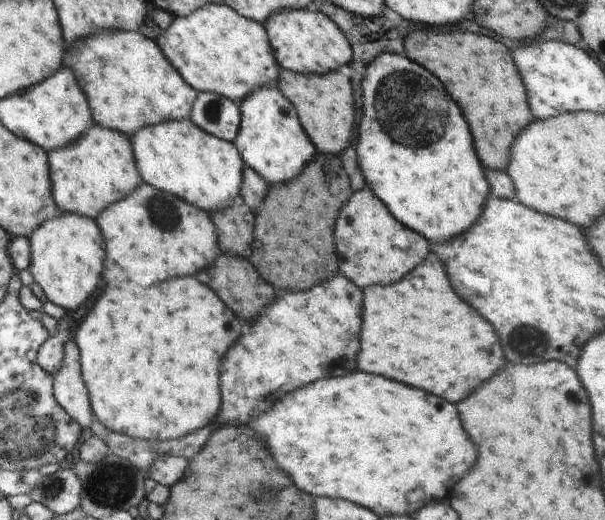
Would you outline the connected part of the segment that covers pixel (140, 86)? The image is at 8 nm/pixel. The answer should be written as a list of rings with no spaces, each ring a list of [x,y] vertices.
[[[115,30],[100,32],[83,38],[75,45],[66,46],[62,67],[68,66],[78,77],[78,83],[88,97],[94,122],[102,127],[134,136],[146,126],[162,122],[188,120],[192,104],[197,100],[197,91],[182,79],[176,68],[168,61],[159,45],[140,31]]]

